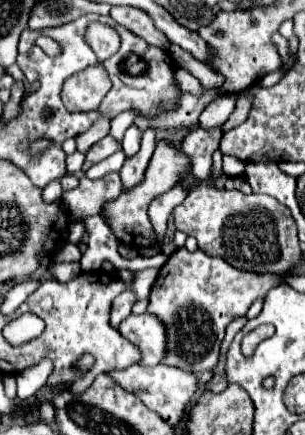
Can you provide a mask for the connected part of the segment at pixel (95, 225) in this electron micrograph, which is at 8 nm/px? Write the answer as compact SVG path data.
M87 217L83 219L87 225L87 250L82 254L80 265L82 272L100 271L101 263L105 259L109 259L117 269L147 269L147 267L161 267L167 257L163 253L151 257L151 259L143 259L143 261L127 261L119 255L117 247L119 247L119 239L115 237L115 233L109 229L109 225L105 223L103 217Z

